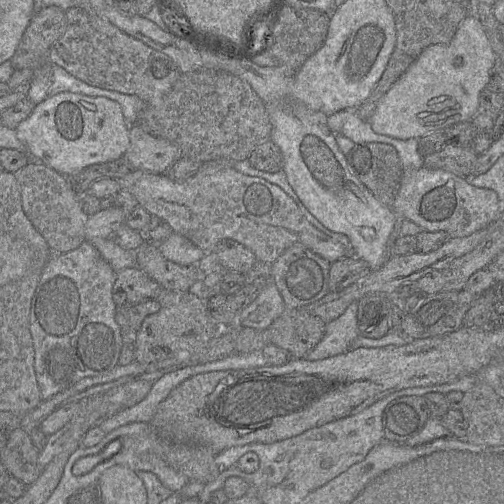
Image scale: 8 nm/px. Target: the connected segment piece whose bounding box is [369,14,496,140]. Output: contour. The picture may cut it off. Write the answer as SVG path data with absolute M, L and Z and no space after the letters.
M468 14L459 24L452 40L447 44L436 44L425 48L405 73L379 100L369 125L377 134L406 140L419 139L437 130L464 121L472 121L480 110L479 94L487 87L496 55L480 20Z

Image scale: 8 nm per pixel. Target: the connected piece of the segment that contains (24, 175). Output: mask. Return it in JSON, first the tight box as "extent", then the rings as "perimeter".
{"extent":[14,160,89,253],"perimeter":[[[32,160],[14,175],[18,182],[23,211],[53,253],[69,252],[86,241],[85,226],[89,216],[84,213],[80,205],[80,196],[74,191],[66,176],[39,161]]]}

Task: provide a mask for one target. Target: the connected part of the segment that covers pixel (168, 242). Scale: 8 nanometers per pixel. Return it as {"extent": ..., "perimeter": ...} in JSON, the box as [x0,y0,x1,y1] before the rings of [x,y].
{"extent":[157,232,205,266],"perimeter":[[[176,232],[157,245],[166,259],[182,266],[197,265],[205,254],[189,239]]]}

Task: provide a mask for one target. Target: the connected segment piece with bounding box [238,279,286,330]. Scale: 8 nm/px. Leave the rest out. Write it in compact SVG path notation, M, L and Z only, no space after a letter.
M269 279L258 297L241 311L238 324L243 327L265 330L285 309L284 300L276 284Z

